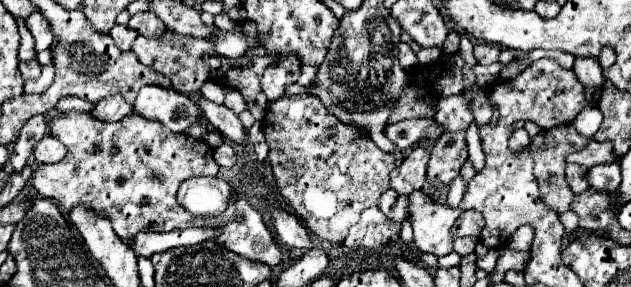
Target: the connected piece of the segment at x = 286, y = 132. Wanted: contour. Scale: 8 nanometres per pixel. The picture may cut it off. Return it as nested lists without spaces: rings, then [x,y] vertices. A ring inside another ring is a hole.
[[[281,96],[281,100],[269,104],[263,118],[263,134],[269,144],[267,160],[281,196],[289,202],[293,214],[321,240],[343,244],[349,228],[359,220],[361,210],[375,206],[379,196],[389,188],[389,172],[395,168],[395,156],[383,152],[367,134],[357,132],[355,126],[337,120],[337,116],[333,116],[317,96]]]

